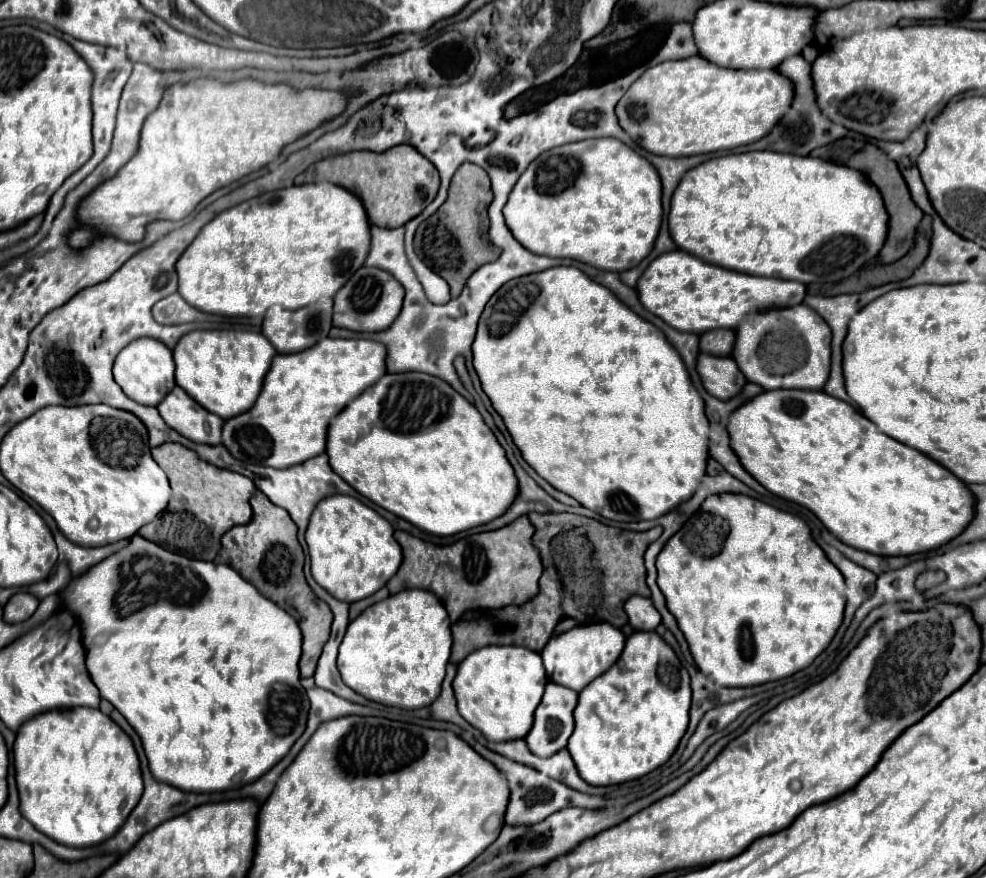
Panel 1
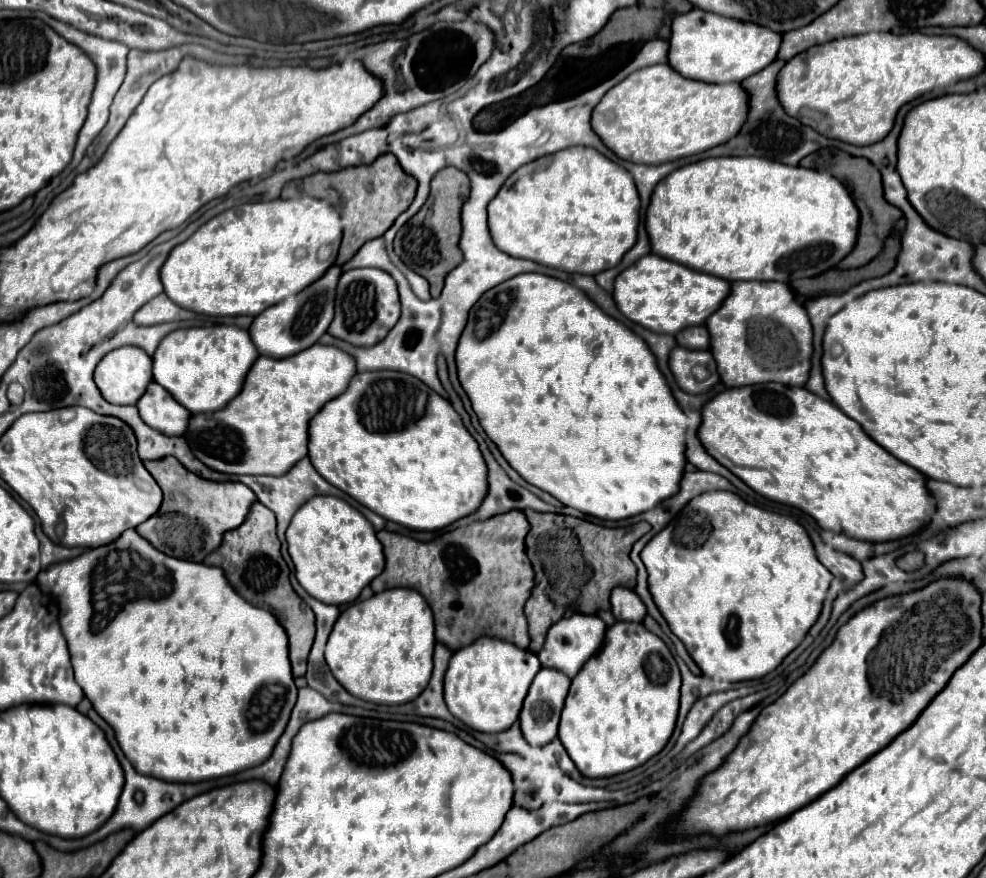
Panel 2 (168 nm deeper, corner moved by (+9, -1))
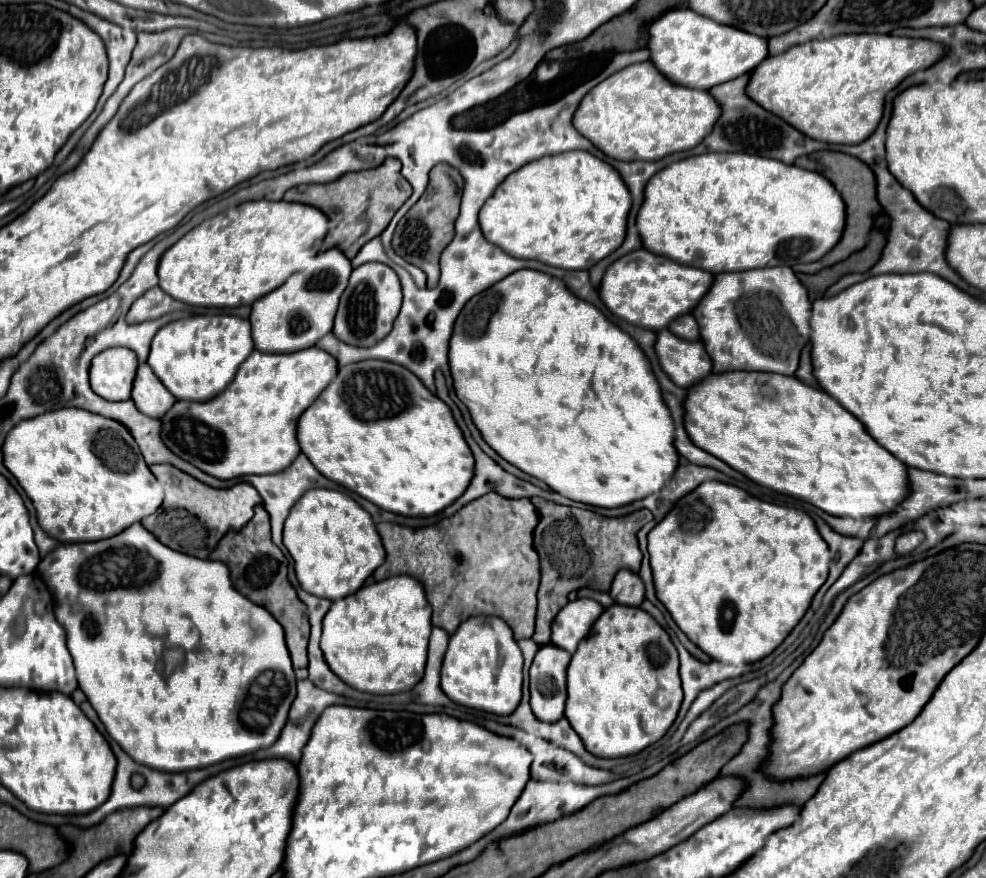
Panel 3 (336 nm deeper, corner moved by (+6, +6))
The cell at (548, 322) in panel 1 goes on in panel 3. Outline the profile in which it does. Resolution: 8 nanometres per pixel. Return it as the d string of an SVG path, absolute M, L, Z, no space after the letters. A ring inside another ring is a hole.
M522 269L516 271L490 289L478 293L472 297L464 309L460 311L460 317L454 323L454 333L450 339L450 351L448 351L448 361L450 361L450 373L454 373L454 389L458 399L468 407L470 417L474 425L478 427L482 439L508 463L518 467L520 471L544 481L550 489L556 493L588 503L588 505L598 505L598 507L620 507L638 499L644 499L652 493L658 493L666 479L674 473L674 467L678 467L678 451L674 451L674 423L670 419L670 411L666 411L666 403L662 403L662 395L658 391L658 381L654 379L654 373L650 369L650 363L638 343L618 329L612 321L608 321L594 305L578 299L572 295L566 285L540 271L532 269Z

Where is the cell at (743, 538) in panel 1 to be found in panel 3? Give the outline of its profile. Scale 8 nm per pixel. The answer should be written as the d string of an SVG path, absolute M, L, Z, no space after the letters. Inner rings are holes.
M706 481L698 489L694 489L690 495L678 499L678 503L668 511L668 515L648 533L648 553L650 553L652 573L654 573L656 595L662 601L662 605L670 611L676 625L690 637L692 643L696 643L712 659L718 659L722 663L734 663L734 665L758 661L758 659L766 657L768 653L772 653L786 639L786 635L804 617L806 609L810 607L814 593L826 581L828 565L830 565L830 553L828 553L826 541L820 537L820 533L818 533L818 529L816 529L816 525L808 513L804 513L800 509L760 501L760 499L748 495L744 489L734 487L734 485L726 485L720 481Z

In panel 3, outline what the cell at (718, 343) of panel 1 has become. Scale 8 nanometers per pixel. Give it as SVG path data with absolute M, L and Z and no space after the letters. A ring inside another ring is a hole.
M686 313L686 315L680 315L678 319L674 319L674 323L668 325L668 329L678 335L680 339L686 339L686 341L698 341L700 339L700 331L698 331L698 323L696 319Z

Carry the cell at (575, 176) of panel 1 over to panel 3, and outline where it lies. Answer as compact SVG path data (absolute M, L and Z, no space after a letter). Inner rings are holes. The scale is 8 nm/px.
M570 151L542 157L508 175L508 179L482 205L478 221L486 241L512 257L536 259L560 269L590 269L622 245L630 207L632 197L618 171L586 151Z

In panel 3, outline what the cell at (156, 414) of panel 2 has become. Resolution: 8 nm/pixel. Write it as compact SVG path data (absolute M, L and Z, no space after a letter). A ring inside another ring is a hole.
M140 363L134 377L132 401L144 415L160 419L174 405L176 399L174 395L170 395L170 391L166 391L162 381L148 367L148 363Z

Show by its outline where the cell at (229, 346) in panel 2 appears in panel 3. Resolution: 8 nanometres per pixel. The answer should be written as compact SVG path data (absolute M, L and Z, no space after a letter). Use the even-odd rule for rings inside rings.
M198 315L164 325L152 339L148 365L176 399L208 401L228 387L252 349L250 323L246 319L234 315Z

